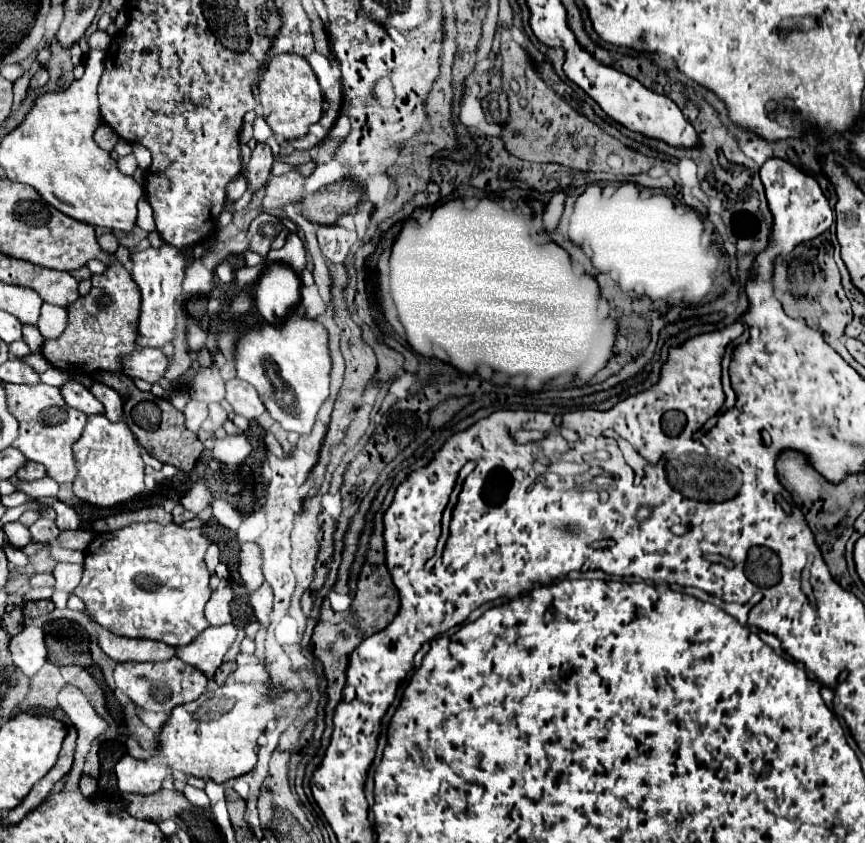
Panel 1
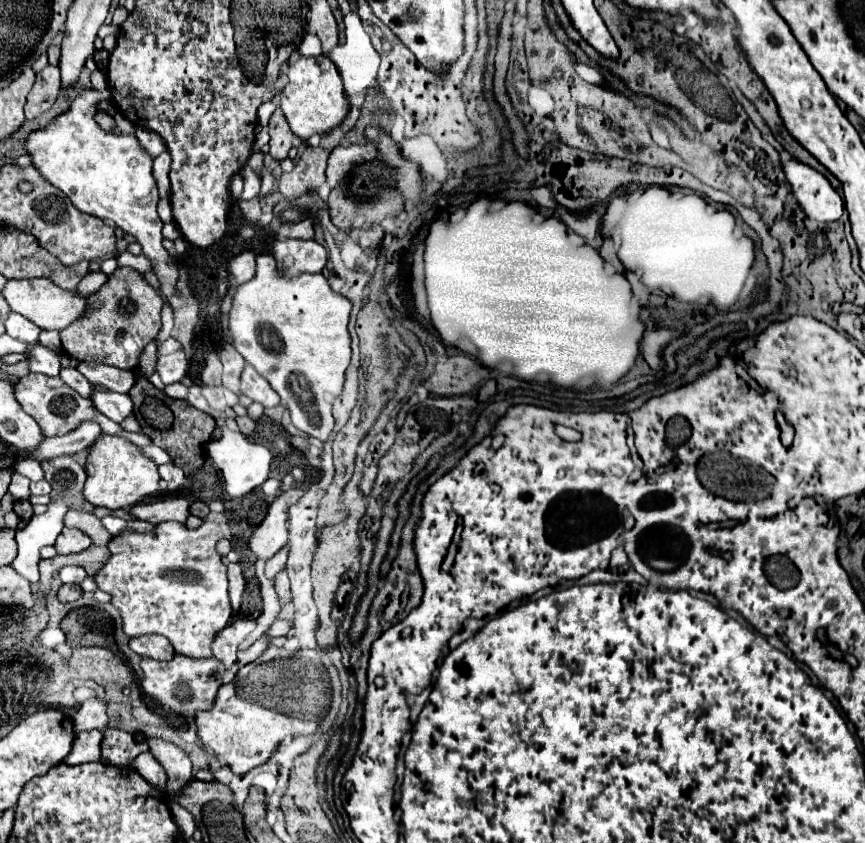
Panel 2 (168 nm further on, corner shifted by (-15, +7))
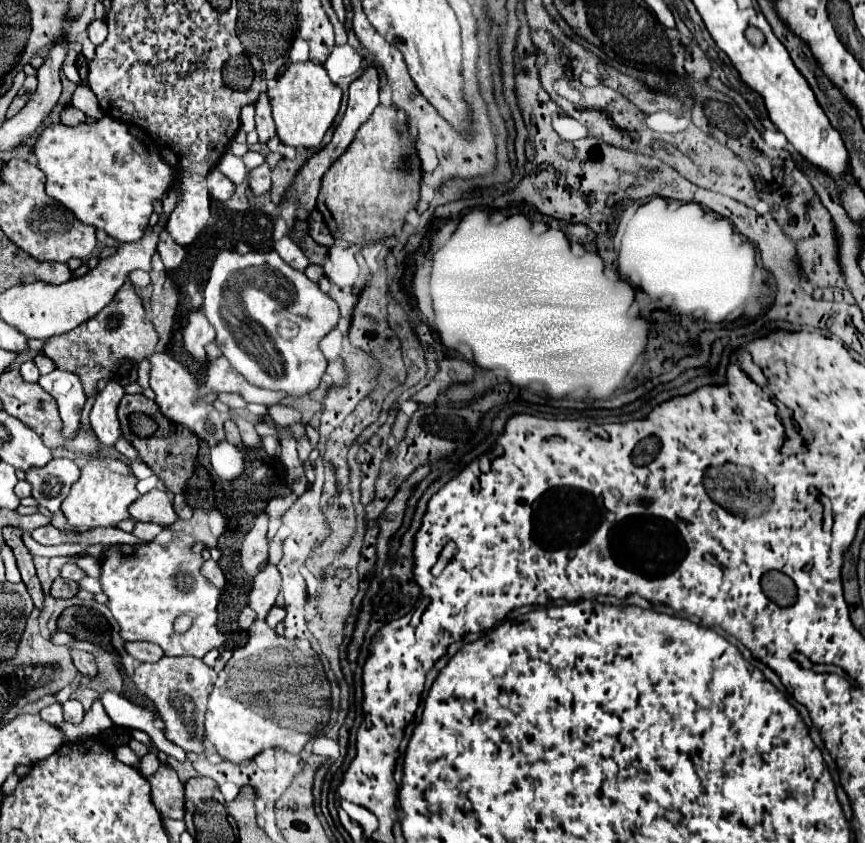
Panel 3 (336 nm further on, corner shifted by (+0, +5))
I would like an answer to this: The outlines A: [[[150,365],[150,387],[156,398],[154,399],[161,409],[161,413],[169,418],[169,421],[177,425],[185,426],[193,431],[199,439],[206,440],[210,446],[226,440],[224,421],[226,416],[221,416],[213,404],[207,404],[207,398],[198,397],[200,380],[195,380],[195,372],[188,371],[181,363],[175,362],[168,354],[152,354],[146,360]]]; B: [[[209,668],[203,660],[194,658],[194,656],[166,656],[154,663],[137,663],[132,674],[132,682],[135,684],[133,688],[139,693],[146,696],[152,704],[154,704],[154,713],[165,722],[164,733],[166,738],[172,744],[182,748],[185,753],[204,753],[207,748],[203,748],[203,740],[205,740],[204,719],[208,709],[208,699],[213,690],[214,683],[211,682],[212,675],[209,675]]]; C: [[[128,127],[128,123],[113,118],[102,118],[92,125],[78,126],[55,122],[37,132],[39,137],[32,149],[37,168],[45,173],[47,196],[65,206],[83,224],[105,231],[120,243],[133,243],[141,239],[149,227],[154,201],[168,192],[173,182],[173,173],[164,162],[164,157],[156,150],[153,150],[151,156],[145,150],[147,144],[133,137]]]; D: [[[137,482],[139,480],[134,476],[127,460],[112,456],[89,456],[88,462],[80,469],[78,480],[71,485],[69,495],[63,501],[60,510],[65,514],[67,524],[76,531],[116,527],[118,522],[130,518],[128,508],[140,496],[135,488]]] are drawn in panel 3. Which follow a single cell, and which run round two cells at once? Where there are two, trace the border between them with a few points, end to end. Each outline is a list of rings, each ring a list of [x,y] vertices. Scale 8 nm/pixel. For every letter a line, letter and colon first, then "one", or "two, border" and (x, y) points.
A: one
B: one
C: one
D: one

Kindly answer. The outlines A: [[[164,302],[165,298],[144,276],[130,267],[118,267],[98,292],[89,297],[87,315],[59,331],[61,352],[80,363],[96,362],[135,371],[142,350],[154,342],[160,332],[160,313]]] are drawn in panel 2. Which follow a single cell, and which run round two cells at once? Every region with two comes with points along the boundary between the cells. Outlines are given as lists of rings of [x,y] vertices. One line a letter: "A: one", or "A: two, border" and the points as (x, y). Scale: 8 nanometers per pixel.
A: one

